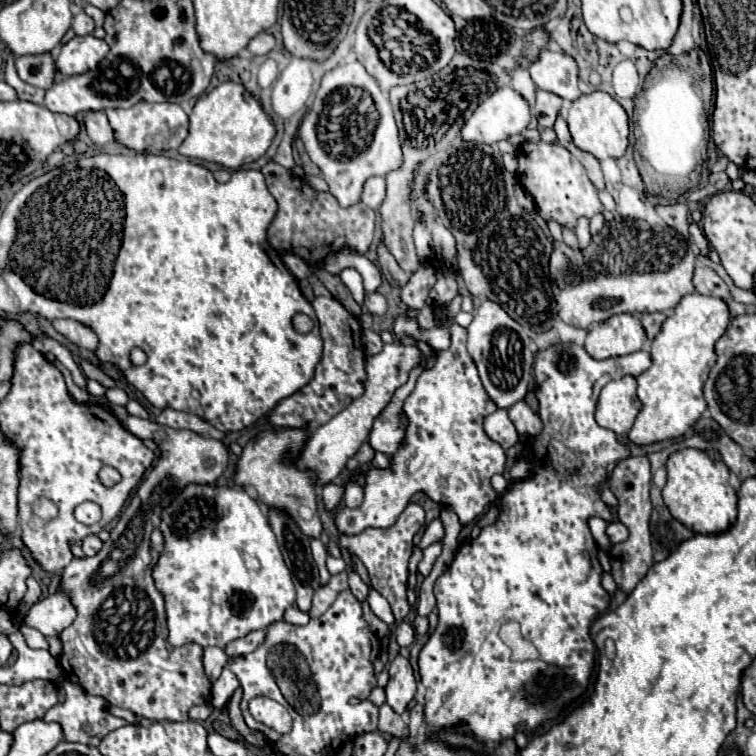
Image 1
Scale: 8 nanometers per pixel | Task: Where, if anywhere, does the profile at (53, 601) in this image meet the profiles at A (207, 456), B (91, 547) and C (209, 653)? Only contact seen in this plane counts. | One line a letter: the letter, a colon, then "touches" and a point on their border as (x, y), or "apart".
A: touches (74, 607)
B: apart
C: apart

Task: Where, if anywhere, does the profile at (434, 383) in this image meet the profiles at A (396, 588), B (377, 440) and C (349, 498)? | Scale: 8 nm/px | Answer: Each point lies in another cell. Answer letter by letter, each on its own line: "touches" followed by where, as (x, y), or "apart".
A: touches (377, 527)
B: touches (404, 412)
C: touches (359, 505)

